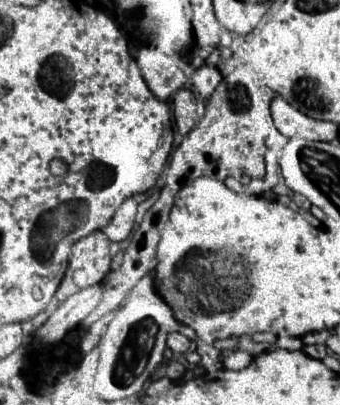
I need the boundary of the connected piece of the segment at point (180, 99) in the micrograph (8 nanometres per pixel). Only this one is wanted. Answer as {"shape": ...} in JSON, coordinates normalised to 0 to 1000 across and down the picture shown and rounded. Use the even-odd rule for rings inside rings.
{"shape":[[[526,220],[515,230],[515,244],[509,244],[509,259],[515,259],[515,304],[521,304],[521,319],[532,333],[550,333],[574,304],[579,304],[579,254],[574,254],[574,235],[556,225],[556,220]]]}

